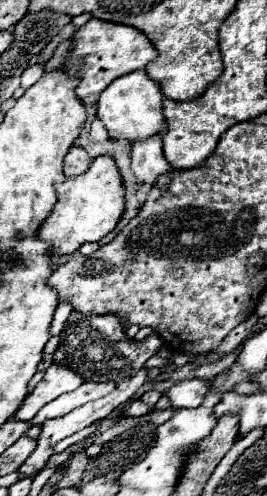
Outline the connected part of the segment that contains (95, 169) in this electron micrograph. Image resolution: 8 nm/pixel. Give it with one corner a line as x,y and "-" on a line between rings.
98,156
84,174
68,178
58,186
58,200
50,216
38,228
38,238
50,242
50,256
74,254
84,242
98,242
106,236
124,212
124,186
122,176
110,156

